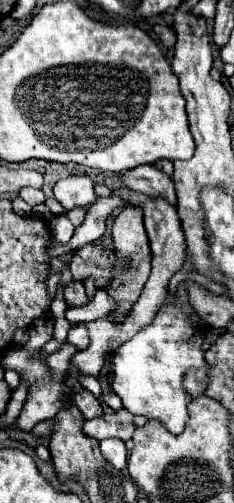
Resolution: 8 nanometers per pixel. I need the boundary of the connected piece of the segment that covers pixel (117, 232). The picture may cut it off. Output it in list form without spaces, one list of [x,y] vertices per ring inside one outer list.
[[[126,206],[120,216],[114,220],[114,228],[112,228],[112,240],[114,240],[114,254],[116,254],[116,264],[114,264],[114,276],[108,282],[108,286],[104,288],[106,294],[110,298],[114,298],[116,308],[108,314],[108,318],[122,318],[122,314],[126,314],[134,302],[138,300],[148,276],[150,276],[150,260],[152,260],[152,252],[150,252],[150,244],[148,244],[148,236],[142,224],[142,214],[136,208]]]

